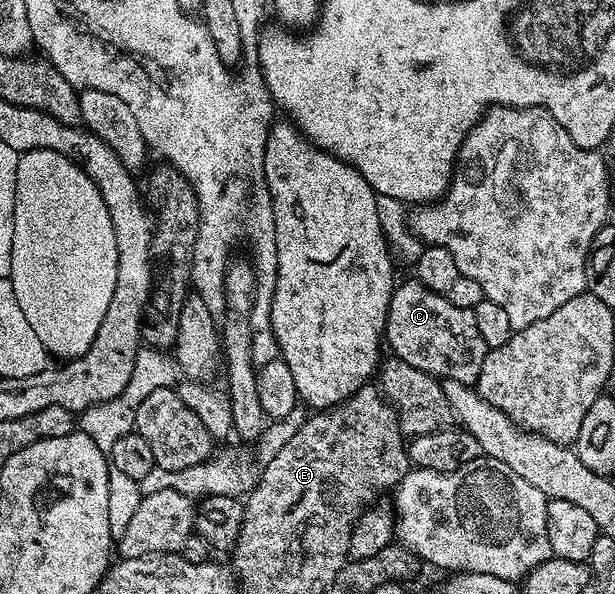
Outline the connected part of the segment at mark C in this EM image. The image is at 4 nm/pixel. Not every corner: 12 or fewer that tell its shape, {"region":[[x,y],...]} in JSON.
{"region":[[414,277],[384,343],[439,381],[477,384],[488,350],[471,308]]}

